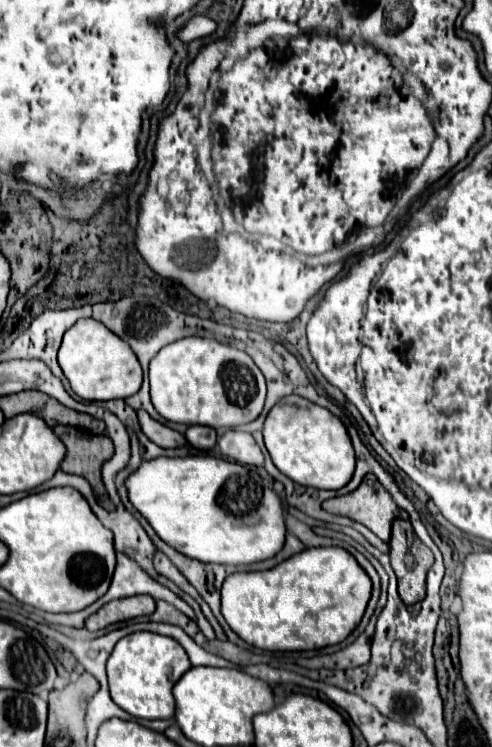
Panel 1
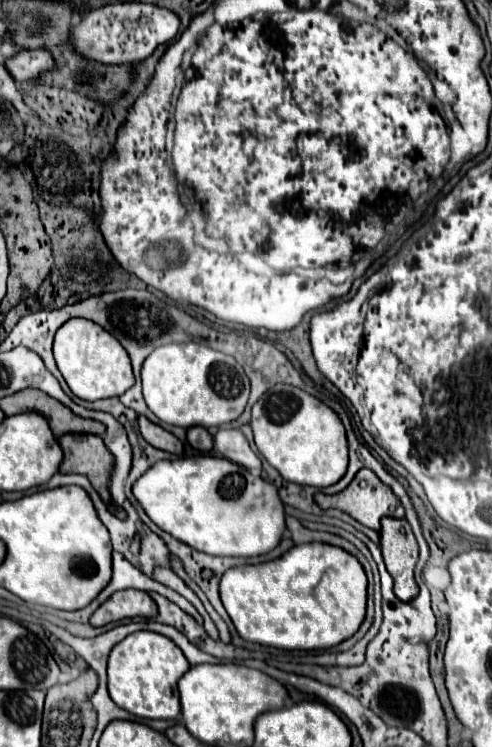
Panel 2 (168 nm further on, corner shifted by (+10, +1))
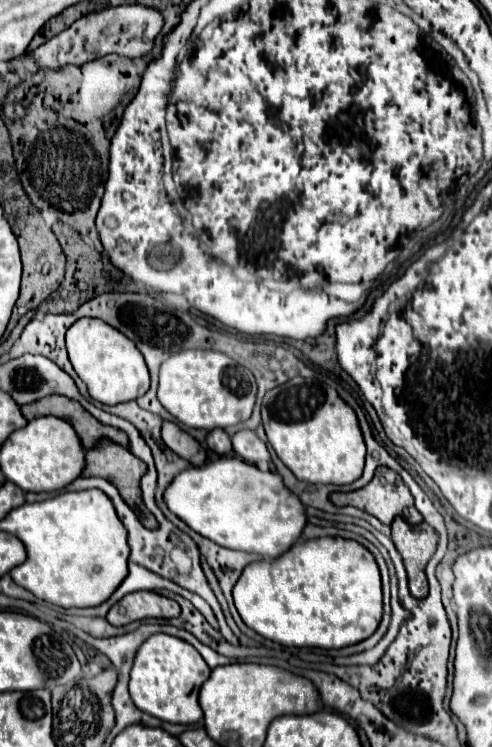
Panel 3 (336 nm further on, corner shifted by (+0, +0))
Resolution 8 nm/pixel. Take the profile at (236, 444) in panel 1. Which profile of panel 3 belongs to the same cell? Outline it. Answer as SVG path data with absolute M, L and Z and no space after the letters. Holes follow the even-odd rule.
M240 430L240 432L236 432L232 436L232 446L234 446L234 452L242 460L246 460L246 462L250 462L250 464L254 464L254 466L258 466L262 470L268 468L270 452L268 452L266 444L256 436L254 430Z

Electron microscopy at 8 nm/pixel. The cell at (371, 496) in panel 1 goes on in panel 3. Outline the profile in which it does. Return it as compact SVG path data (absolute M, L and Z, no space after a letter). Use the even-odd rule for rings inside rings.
M380 466L372 478L370 484L366 484L364 488L360 490L354 490L354 492L334 492L330 496L330 500L336 504L336 506L356 506L372 516L376 516L382 524L392 524L392 520L400 514L404 514L404 518L408 520L408 524L420 524L422 522L422 516L420 512L416 510L414 506L414 498L408 490L408 486L404 484L404 480L390 468L386 466Z

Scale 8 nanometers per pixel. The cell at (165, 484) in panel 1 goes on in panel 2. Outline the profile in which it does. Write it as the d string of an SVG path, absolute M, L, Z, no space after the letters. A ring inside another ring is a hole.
M222 457L162 459L132 485L132 493L162 531L208 555L264 555L278 545L286 529L284 505L278 499L276 487Z

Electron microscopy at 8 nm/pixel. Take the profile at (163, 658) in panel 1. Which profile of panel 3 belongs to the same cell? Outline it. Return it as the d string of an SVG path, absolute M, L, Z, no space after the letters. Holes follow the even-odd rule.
M154 634L140 646L136 654L130 672L130 696L142 712L164 722L196 724L202 718L198 692L208 676L210 668L192 644L168 634Z

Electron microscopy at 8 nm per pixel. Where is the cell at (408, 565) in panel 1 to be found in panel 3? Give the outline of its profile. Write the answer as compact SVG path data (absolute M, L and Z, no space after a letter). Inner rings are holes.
M398 516L392 522L392 540L404 558L412 596L416 598L428 596L428 580L424 568L436 550L438 532L426 522L412 526Z

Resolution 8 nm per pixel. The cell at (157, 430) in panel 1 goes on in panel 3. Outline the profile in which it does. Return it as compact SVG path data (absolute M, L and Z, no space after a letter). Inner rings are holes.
M164 422L162 426L164 444L174 450L180 458L188 460L192 466L202 466L206 460L206 448L198 444L190 434L180 430L174 422Z

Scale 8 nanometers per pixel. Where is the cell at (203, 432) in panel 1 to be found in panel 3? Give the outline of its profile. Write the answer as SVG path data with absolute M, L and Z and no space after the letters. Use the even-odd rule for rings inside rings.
M212 430L212 432L208 432L208 436L206 436L206 444L208 444L208 448L212 450L212 452L216 452L216 454L228 454L228 452L232 452L232 442L230 442L230 436L224 432L224 430Z

